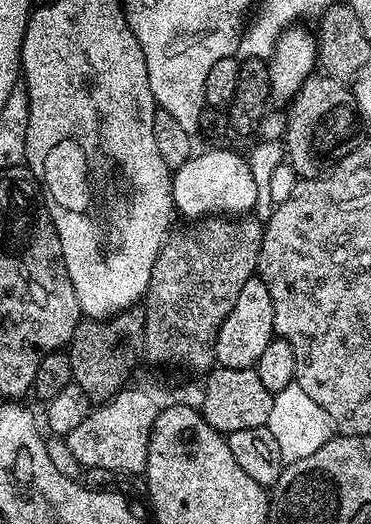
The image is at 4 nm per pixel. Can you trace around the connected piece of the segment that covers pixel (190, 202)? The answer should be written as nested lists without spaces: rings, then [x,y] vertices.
[[[210,149],[207,153],[191,155],[188,160],[172,173],[172,195],[174,207],[179,214],[189,219],[205,219],[211,215],[238,215],[253,210],[258,204],[258,183],[252,179],[252,165],[230,149]]]

